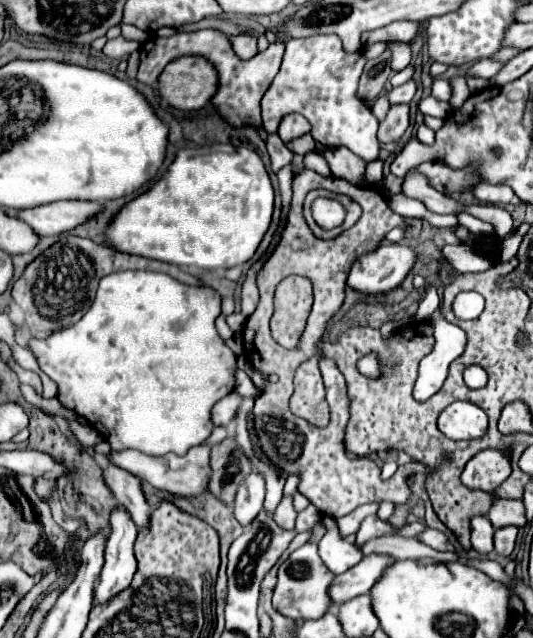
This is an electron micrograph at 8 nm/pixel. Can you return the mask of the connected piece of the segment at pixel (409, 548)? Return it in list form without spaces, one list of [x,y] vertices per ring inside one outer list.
[[[382,535],[382,539],[370,539],[370,543],[366,543],[366,547],[360,547],[364,555],[370,553],[384,553],[384,555],[394,555],[396,559],[422,559],[422,557],[430,557],[436,561],[458,561],[458,557],[454,553],[440,553],[434,551],[430,547],[426,547],[424,543],[420,543],[418,539],[400,539],[400,535]]]

